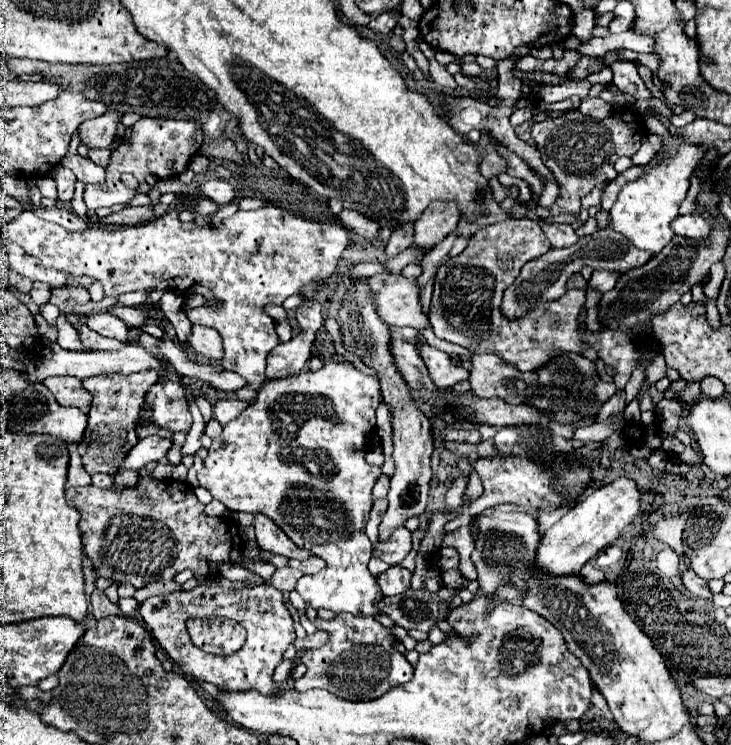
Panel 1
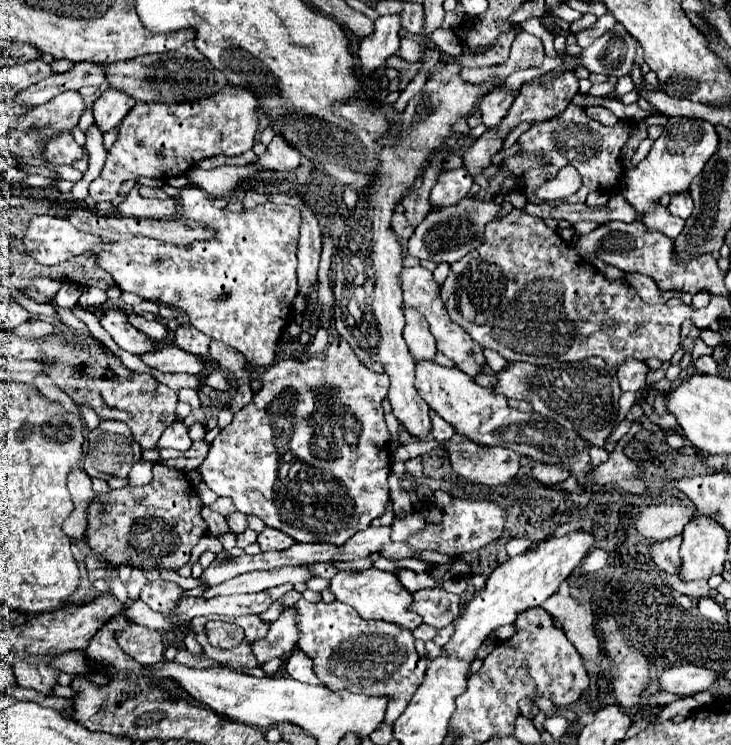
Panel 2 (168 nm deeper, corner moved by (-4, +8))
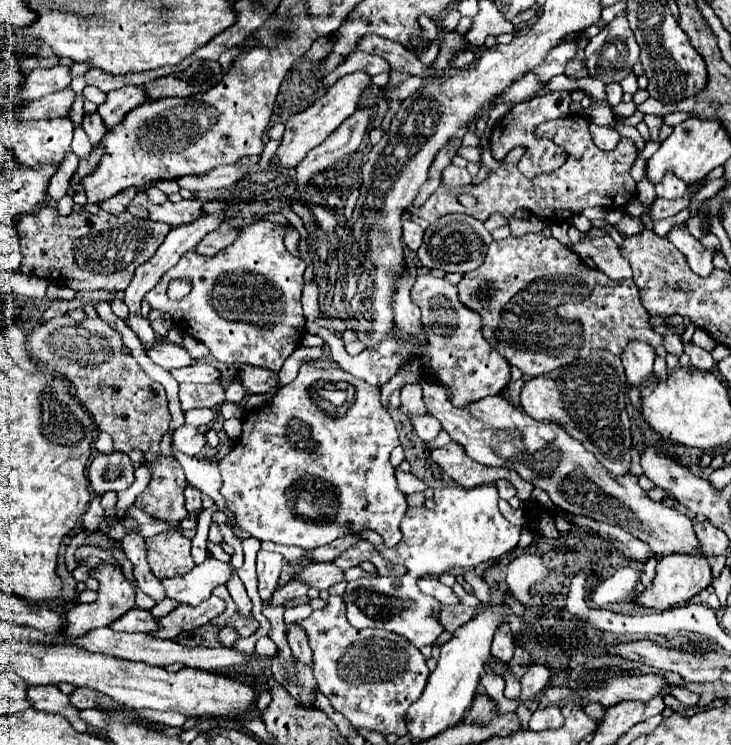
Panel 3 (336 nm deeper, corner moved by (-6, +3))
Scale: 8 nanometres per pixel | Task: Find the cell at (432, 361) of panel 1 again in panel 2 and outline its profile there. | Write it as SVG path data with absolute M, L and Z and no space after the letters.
M405 310L405 342L411 350L411 354L421 360L421 358L435 358L437 354L437 346L435 346L435 338L429 332L429 324L427 320L423 320L423 316L419 316L419 312L415 310Z

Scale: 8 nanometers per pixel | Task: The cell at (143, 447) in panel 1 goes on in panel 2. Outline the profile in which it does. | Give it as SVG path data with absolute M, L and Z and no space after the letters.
M173 422L165 432L163 436L159 438L159 444L157 444L157 450L163 450L163 448L175 448L175 450L189 450L191 448L191 438L187 434L187 426L183 422Z

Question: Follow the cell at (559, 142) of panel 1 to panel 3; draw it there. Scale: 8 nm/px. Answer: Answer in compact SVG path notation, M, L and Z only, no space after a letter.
M569 115L565 119L555 119L539 125L535 129L537 137L551 139L555 145L561 145L567 151L567 161L557 171L549 175L539 175L533 179L523 179L523 175L517 169L519 159L523 157L525 149L517 147L507 153L503 159L503 167L499 165L497 171L493 171L485 181L479 185L471 187L471 193L477 199L477 205L473 209L465 209L457 203L457 191L455 189L445 189L439 187L423 205L419 207L409 207L407 213L413 217L421 217L429 223L435 219L447 215L447 213L469 213L471 217L479 221L487 221L489 215L501 213L503 217L513 217L515 209L527 209L533 215L539 215L541 219L549 221L549 215L555 217L557 221L567 221L571 215L581 213L587 207L605 207L605 209L615 209L615 199L621 193L621 207L627 205L629 199L635 197L637 187L633 177L629 175L635 159L637 159L637 147L631 139L621 139L617 149L605 153L599 151L591 137L589 137L589 121L583 115Z

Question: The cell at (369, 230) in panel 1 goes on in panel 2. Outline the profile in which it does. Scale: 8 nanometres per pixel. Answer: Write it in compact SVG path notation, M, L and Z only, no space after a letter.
M393 214L393 222L391 222L391 230L397 234L397 236L401 236L401 238L409 238L411 234L413 234L413 230L415 228L411 228L409 224L407 224L407 220L405 220L405 216L403 214Z

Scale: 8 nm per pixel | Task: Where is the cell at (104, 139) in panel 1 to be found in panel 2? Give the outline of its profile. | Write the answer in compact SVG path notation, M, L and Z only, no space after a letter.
M107 88L101 94L101 98L93 104L93 116L97 128L101 132L109 132L111 128L119 126L133 106L135 100L131 100L125 92L115 92L113 88Z

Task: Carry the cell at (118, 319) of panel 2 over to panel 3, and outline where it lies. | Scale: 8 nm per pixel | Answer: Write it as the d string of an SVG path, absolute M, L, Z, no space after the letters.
M157 341L157 345L153 345L147 355L153 359L153 363L161 365L163 369L171 371L171 369L177 369L177 367L187 367L187 365L193 365L193 359L189 357L187 349L185 347L179 347L179 345L173 345L169 341Z

